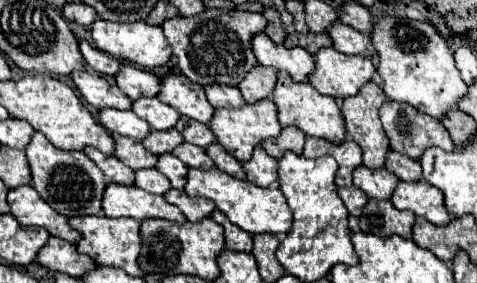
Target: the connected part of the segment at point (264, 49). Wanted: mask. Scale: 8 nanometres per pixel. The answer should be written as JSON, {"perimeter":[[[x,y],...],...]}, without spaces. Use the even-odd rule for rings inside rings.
{"perimeter":[[[255,34],[251,38],[251,50],[259,64],[285,70],[293,82],[305,82],[313,72],[313,56],[307,50],[299,46],[285,48],[283,44],[271,42],[267,34]]]}

